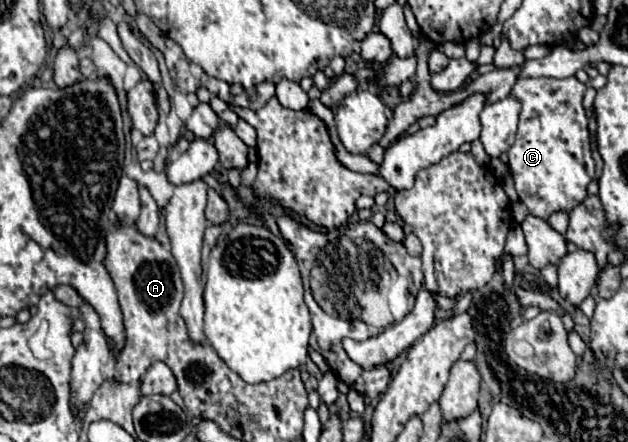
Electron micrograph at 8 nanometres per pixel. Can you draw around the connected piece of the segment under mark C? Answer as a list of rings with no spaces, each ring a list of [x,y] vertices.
[[[575,76],[557,80],[557,78],[519,78],[511,88],[511,96],[521,102],[517,140],[509,148],[509,170],[515,180],[515,190],[519,200],[529,208],[537,218],[547,220],[553,212],[571,212],[577,204],[587,198],[587,186],[595,178],[595,160],[589,148],[589,130],[587,130],[587,112],[583,108],[583,94],[587,86],[581,84]]]

